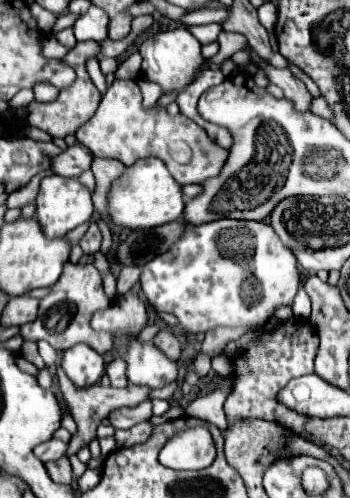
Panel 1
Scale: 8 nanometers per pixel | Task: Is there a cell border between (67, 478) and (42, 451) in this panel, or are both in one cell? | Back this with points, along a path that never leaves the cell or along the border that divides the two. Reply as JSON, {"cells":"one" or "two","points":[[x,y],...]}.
{"cells":"two","points":[[44,463],[52,460],[58,460],[58,458],[63,458],[65,455],[67,455]]}

